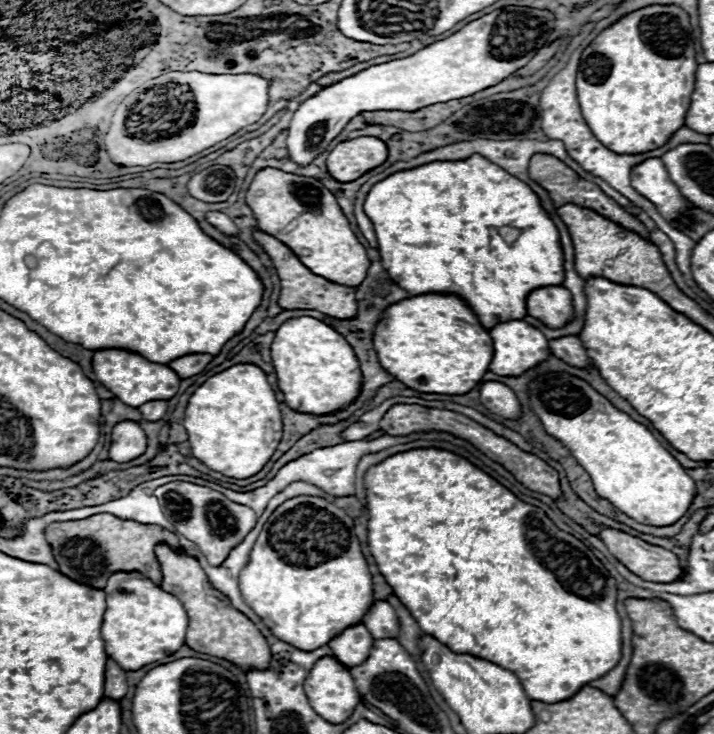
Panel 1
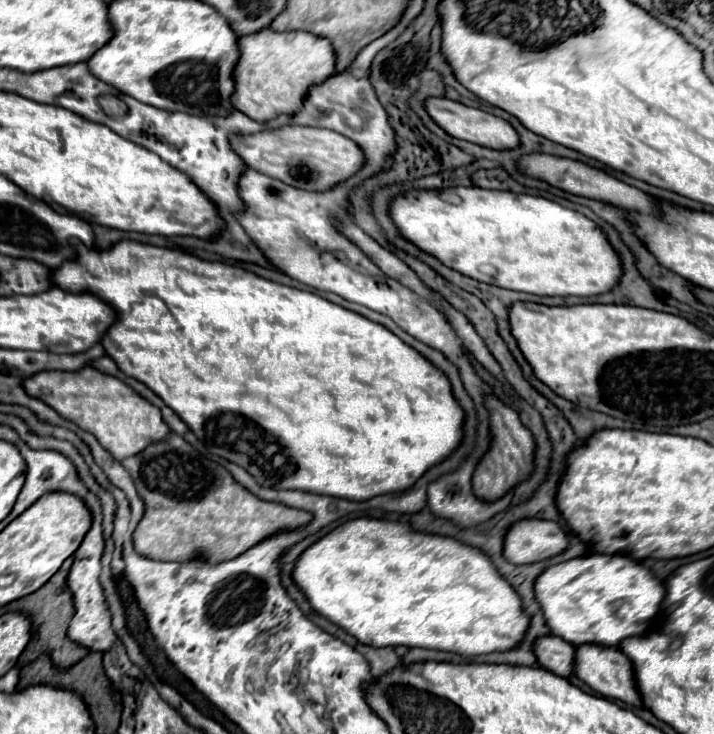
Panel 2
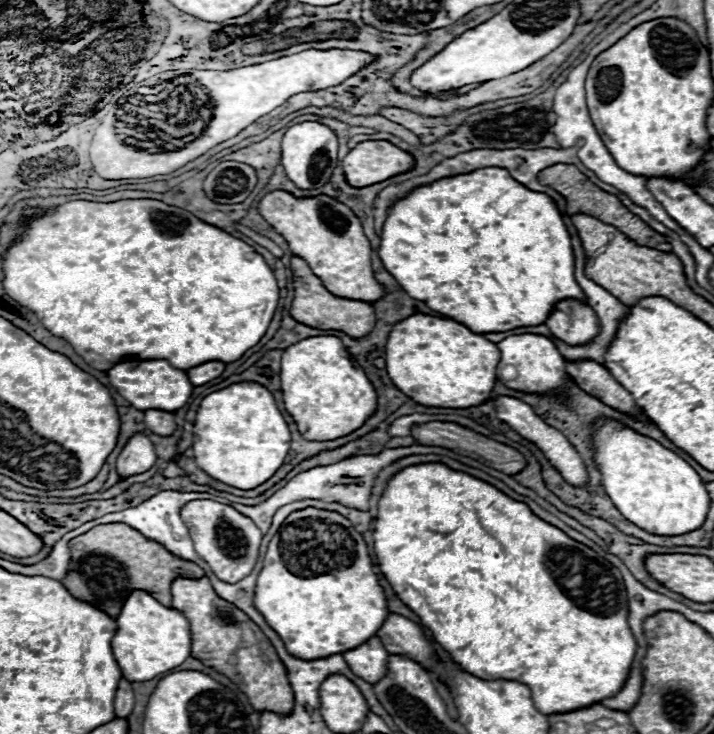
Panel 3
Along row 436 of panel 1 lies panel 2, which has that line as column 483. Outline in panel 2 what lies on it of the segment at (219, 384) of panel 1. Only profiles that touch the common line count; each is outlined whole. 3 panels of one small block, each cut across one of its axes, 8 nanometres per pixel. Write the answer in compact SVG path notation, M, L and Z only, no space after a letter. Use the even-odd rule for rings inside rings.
M456 186L456 188L444 188L444 190L412 190L406 196L398 196L392 206L390 206L390 216L396 222L396 226L400 228L400 232L414 242L420 250L436 256L444 266L454 268L458 272L462 272L464 276L470 276L474 280L486 282L486 284L494 284L500 288L508 288L508 290L518 290L518 292L528 292L528 294L536 294L536 296L598 296L598 294L606 294L610 290L614 290L614 286L620 284L622 278L622 260L620 254L614 250L614 246L610 244L606 232L590 218L586 218L580 212L574 212L570 208L564 208L548 198L542 196L528 196L528 194L514 194L514 192L500 192L500 190L486 190L486 188L478 188L478 186Z

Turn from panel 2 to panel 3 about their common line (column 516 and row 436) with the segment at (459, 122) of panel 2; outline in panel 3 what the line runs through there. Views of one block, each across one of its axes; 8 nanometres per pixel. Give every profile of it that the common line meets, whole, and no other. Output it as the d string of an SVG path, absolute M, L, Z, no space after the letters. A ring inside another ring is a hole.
M136 434L130 438L126 448L120 452L116 470L122 478L126 478L126 476L134 476L134 474L142 474L142 472L150 470L154 466L154 462L156 462L154 444L150 442L148 436Z

